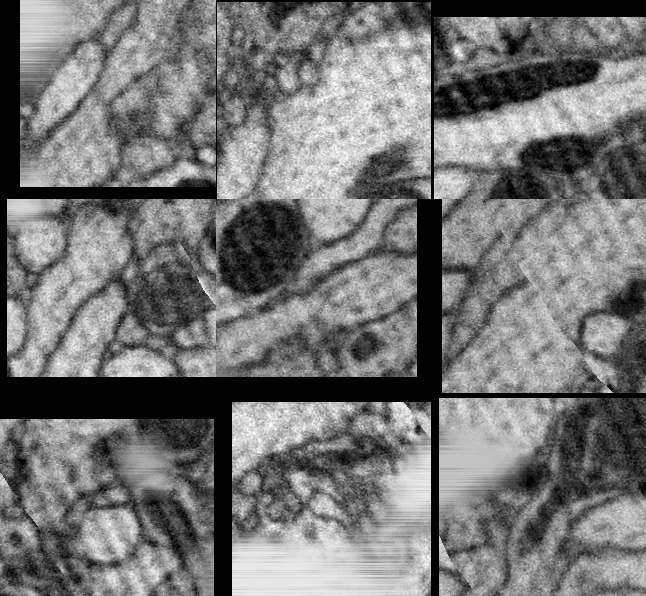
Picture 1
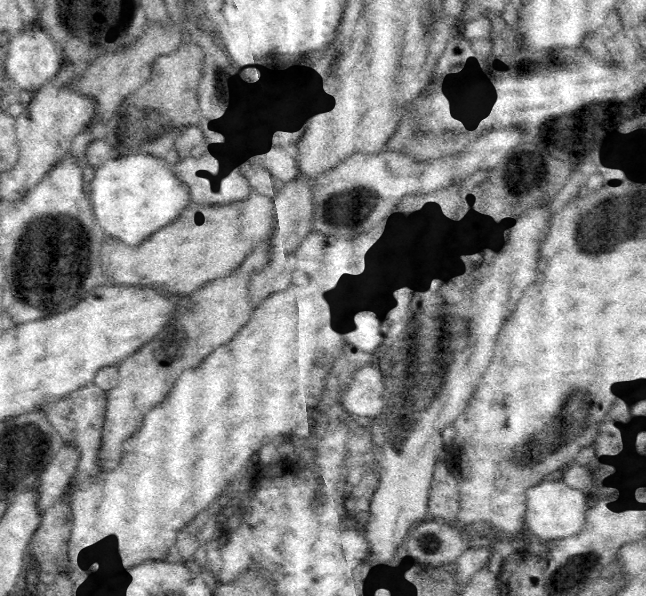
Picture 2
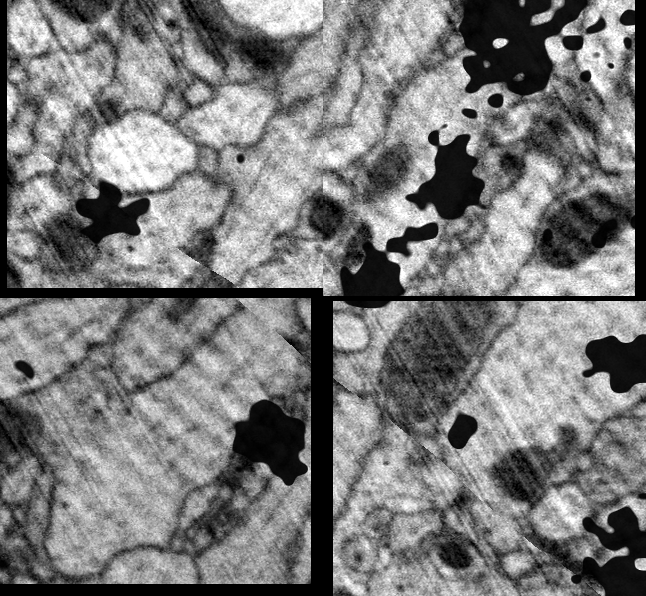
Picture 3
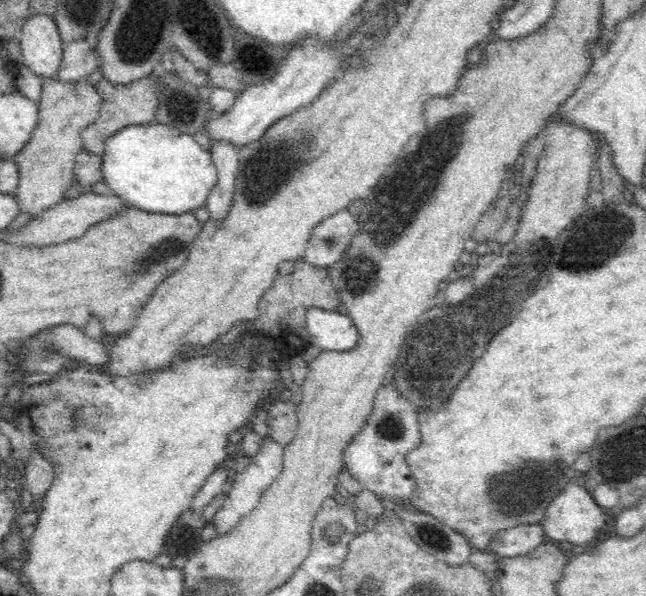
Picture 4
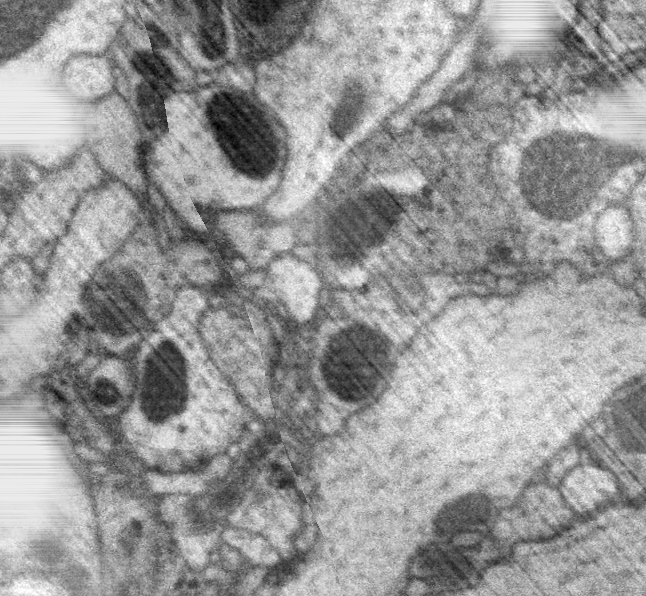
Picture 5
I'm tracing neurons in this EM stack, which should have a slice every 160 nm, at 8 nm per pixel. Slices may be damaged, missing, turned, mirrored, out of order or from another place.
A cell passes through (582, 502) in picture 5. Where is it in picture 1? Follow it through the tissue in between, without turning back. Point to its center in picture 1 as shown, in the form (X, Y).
(110, 534)

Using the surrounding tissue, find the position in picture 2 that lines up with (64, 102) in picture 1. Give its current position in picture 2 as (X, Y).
(38, 509)

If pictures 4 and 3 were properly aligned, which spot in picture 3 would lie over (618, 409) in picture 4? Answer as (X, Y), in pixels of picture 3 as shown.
(616, 402)

